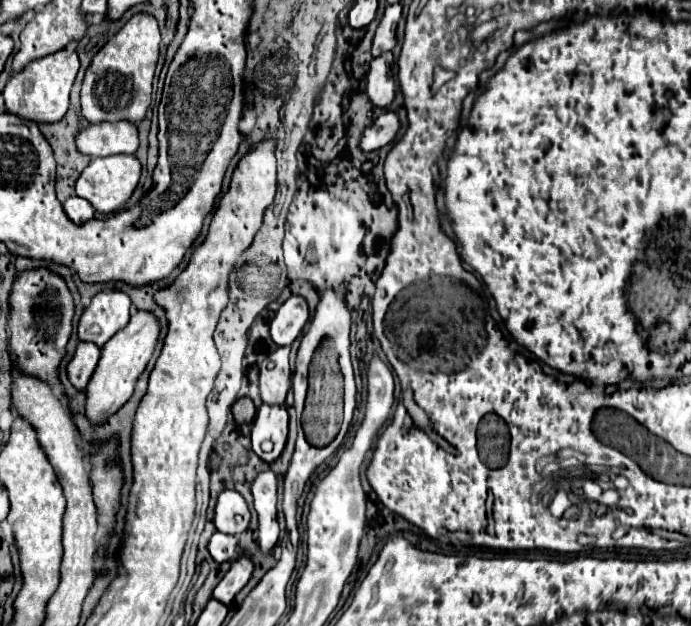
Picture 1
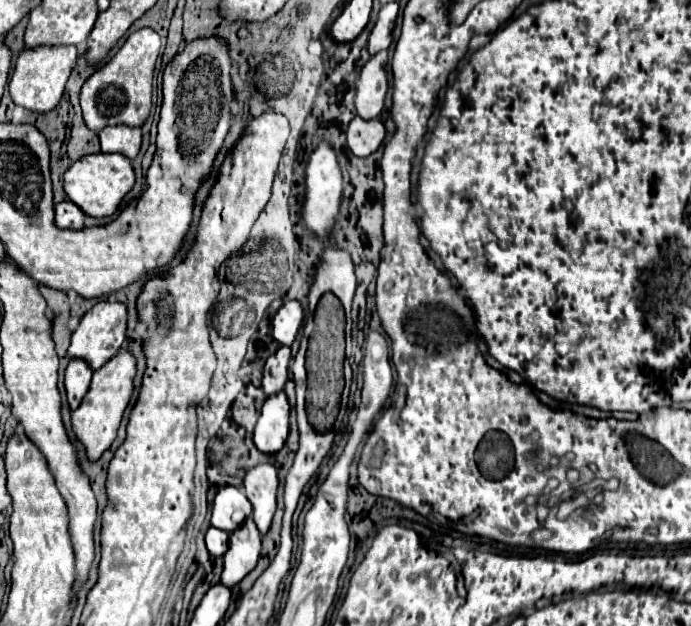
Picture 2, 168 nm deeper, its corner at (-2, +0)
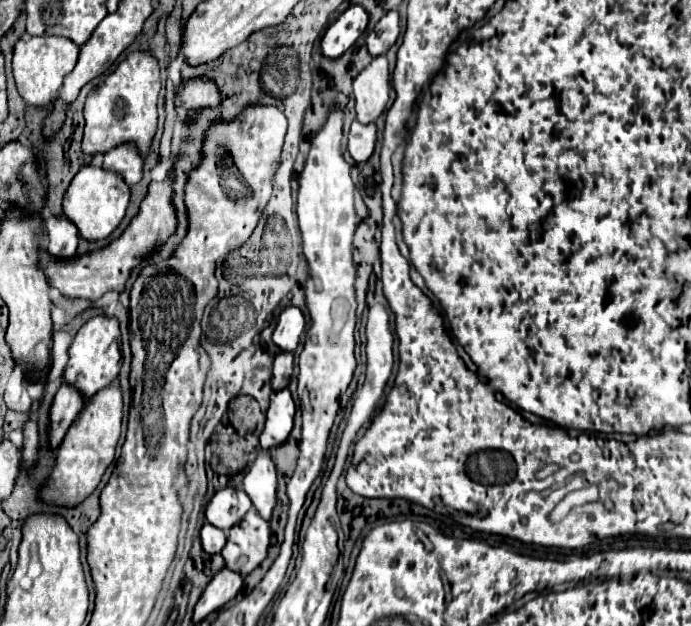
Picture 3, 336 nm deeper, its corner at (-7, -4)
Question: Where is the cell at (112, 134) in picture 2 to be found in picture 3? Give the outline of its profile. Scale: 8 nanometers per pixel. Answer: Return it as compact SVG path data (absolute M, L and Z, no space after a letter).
M119 145L117 149L111 149L109 153L105 153L105 159L103 159L103 169L119 173L119 177L123 177L123 181L129 187L141 181L143 161L139 159L141 155L135 149L137 149L135 145Z

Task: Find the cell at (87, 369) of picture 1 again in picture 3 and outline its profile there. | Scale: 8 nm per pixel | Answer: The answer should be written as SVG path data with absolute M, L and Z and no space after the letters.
M63 383L49 409L49 425L47 425L49 449L57 449L61 445L69 425L73 423L73 419L79 415L81 409L83 409L83 395L79 395L79 391L75 391L71 385Z

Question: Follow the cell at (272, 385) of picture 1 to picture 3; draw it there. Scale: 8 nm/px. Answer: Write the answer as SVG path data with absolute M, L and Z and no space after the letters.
M281 351L281 353L275 357L275 363L273 363L273 379L271 379L273 389L275 389L275 391L285 389L285 387L289 385L291 375L293 375L293 355Z

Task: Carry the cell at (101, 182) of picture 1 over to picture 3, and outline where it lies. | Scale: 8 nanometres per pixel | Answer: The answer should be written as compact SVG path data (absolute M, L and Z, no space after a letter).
M85 165L71 181L69 189L65 191L63 215L71 219L71 223L79 229L79 235L83 239L99 241L109 237L119 227L119 223L125 217L127 203L129 203L129 187L117 173Z

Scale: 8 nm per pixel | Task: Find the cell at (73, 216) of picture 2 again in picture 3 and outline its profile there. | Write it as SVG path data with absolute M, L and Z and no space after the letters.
M49 217L45 221L47 227L47 251L53 253L55 259L71 259L75 255L79 243L77 227L67 219Z

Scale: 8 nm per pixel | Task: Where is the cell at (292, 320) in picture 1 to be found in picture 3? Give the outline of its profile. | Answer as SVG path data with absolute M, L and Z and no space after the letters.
M289 305L279 315L277 327L273 331L273 343L279 345L283 351L295 351L303 335L303 329L305 329L305 317L301 309Z

